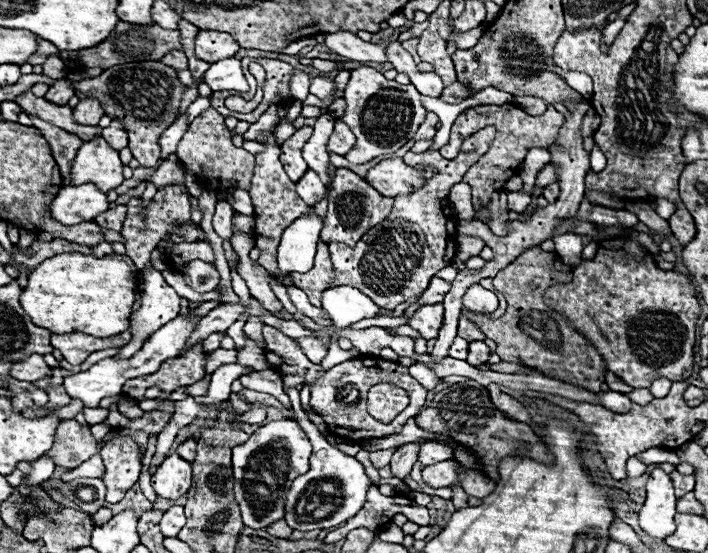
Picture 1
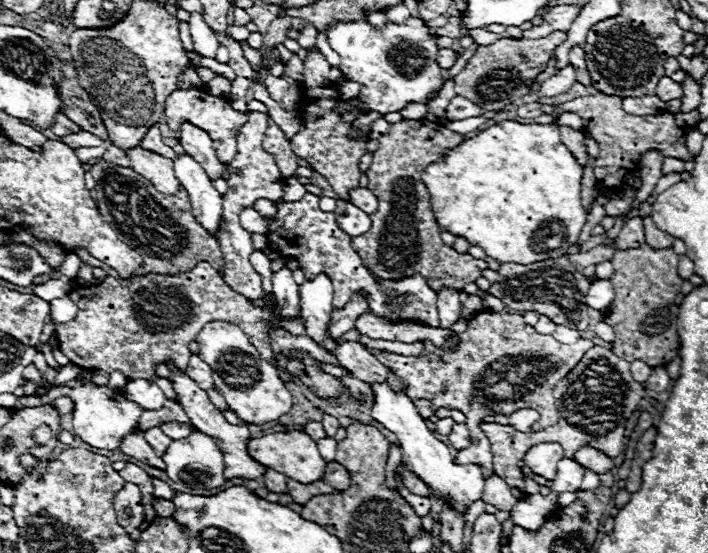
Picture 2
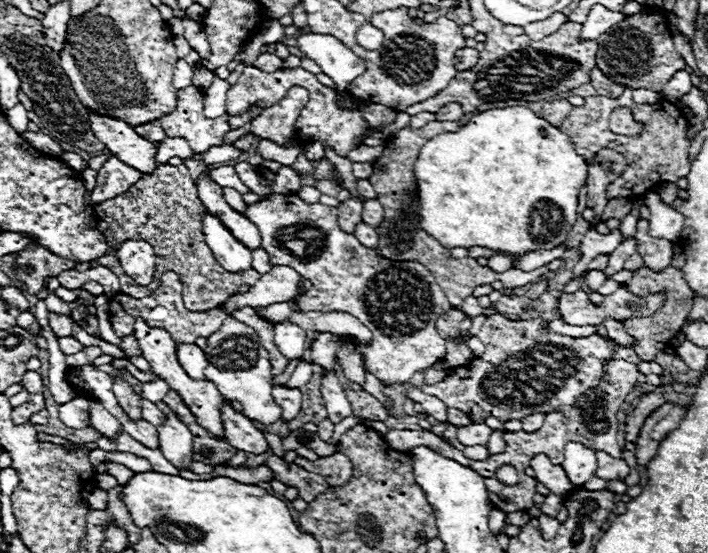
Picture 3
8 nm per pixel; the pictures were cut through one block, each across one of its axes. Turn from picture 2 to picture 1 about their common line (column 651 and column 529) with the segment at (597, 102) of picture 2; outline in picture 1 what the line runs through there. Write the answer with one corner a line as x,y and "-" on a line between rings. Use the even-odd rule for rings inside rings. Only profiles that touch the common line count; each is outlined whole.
502,104
502,106
472,106
466,108
454,122
452,132
450,132
450,140
448,144
444,144
440,148
442,154
458,154
458,148
462,146
460,142
466,138
466,134
476,132
478,128
496,124
496,128
500,128
500,134
496,136
496,150
488,150
474,166
472,170
468,170
462,178
462,182
470,184
472,188
472,204
476,208
482,208
488,204
490,196
494,192
500,192
504,188
504,184
508,182
508,178
512,178
514,174
518,174
518,168
526,156
526,152
530,148
548,148
550,144
556,142
558,138
558,130
564,124
564,116
554,108
548,106
548,110
540,116
530,116
526,114
522,108
518,108
516,104

